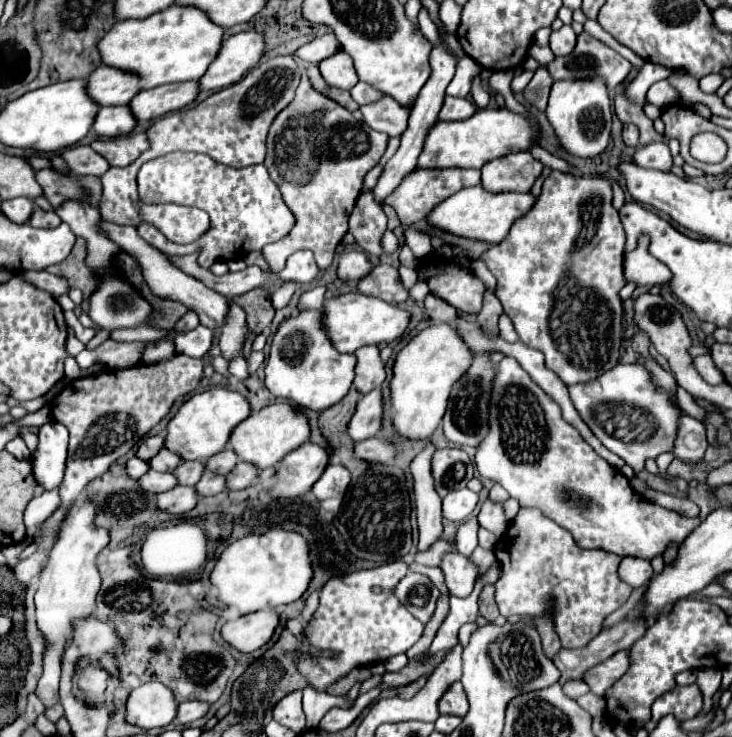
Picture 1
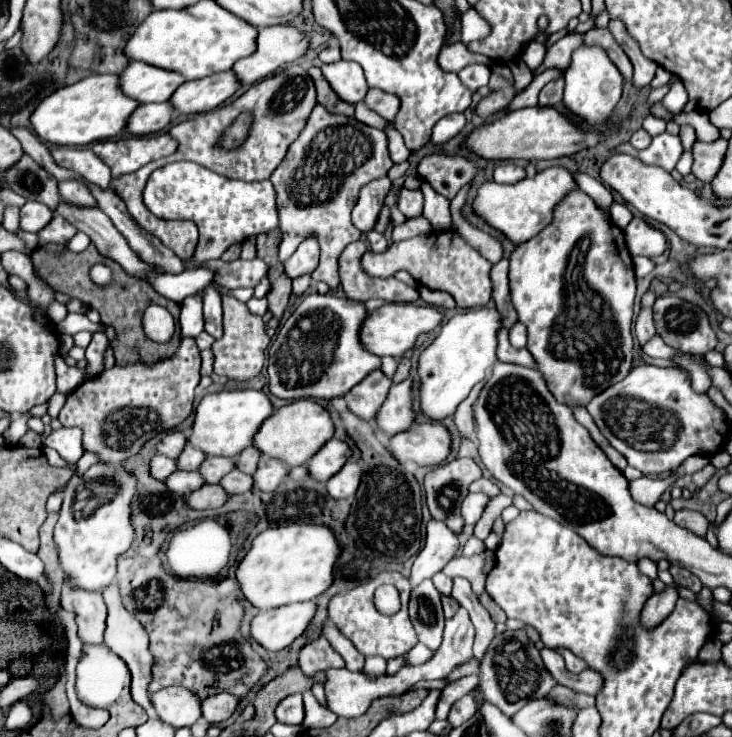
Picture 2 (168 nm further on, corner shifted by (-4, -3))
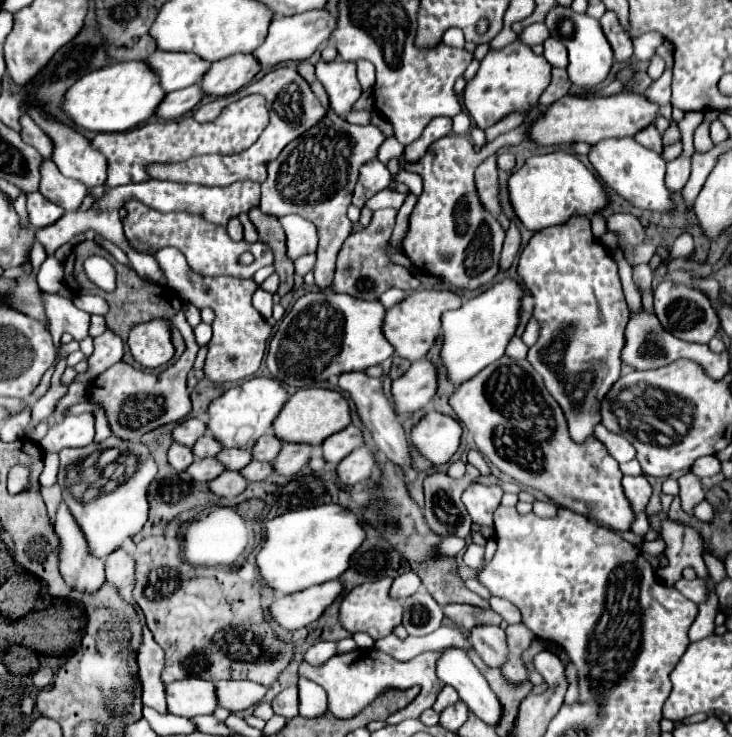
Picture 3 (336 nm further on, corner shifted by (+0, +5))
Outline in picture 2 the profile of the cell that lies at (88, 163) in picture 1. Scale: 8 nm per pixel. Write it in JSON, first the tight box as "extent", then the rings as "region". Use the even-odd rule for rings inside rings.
{"extent":[52,147,110,189],"region":[[[52,147],[52,159],[66,169],[82,175],[88,183],[98,185],[100,189],[110,189],[110,169],[90,151],[90,149],[74,149],[74,147]]]}

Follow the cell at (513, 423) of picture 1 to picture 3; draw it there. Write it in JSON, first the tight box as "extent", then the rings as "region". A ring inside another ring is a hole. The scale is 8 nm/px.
{"extent":[450,355,634,531],"region":[[[504,355],[490,367],[482,369],[482,373],[462,383],[452,393],[450,405],[472,433],[478,451],[488,457],[488,461],[492,461],[502,473],[510,475],[516,483],[542,491],[556,505],[580,513],[590,521],[598,521],[614,531],[630,531],[634,511],[622,491],[622,471],[618,469],[618,463],[608,455],[606,447],[596,437],[590,439],[590,443],[574,443],[570,439],[562,409],[558,407],[556,399],[546,391],[542,377],[526,359],[520,361]]]}

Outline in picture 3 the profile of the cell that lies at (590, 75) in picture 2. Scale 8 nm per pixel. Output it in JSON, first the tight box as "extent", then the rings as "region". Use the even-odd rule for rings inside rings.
{"extent":[546,5,614,89],"region":[[[560,5],[560,7],[556,7],[548,13],[546,25],[550,29],[550,35],[554,39],[558,39],[560,43],[564,43],[566,49],[568,49],[568,55],[570,55],[568,77],[576,87],[594,89],[594,87],[602,85],[608,79],[610,69],[614,65],[614,53],[612,53],[612,47],[610,47],[610,43],[606,41],[606,37],[602,33],[602,27],[600,27],[598,19],[574,13],[570,7]]]}

